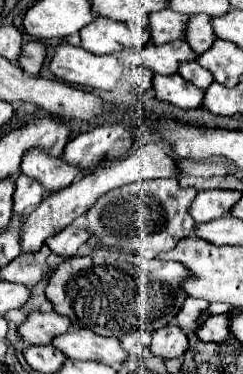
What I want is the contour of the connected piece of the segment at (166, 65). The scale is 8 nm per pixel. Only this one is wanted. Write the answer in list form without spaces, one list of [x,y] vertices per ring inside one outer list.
[[[171,41],[165,45],[145,45],[139,49],[127,49],[117,55],[123,65],[143,65],[159,75],[175,75],[179,65],[185,61],[195,61],[197,53],[187,41]]]

